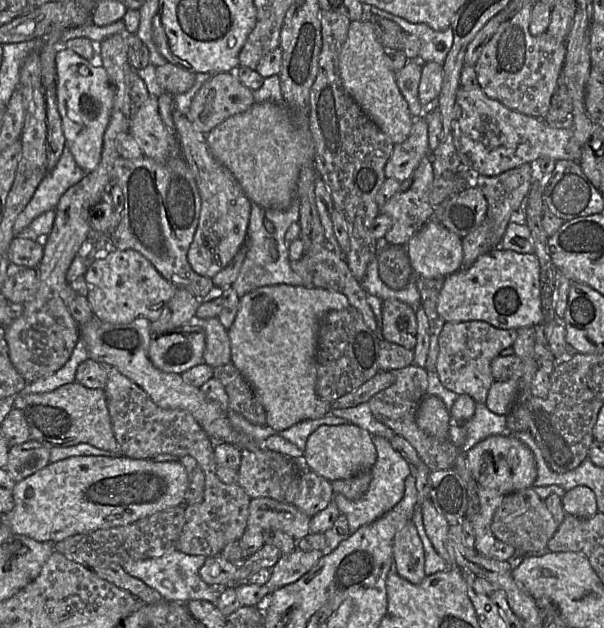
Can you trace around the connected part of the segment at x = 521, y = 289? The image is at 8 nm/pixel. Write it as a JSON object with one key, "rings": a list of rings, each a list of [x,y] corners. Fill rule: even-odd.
{"rings":[[[491,249],[479,256],[469,268],[446,276],[438,296],[437,312],[445,322],[483,321],[498,329],[518,330],[544,324],[548,349],[556,361],[566,360],[565,325],[554,309],[550,309],[547,316],[543,314],[540,265],[534,253]]]}

